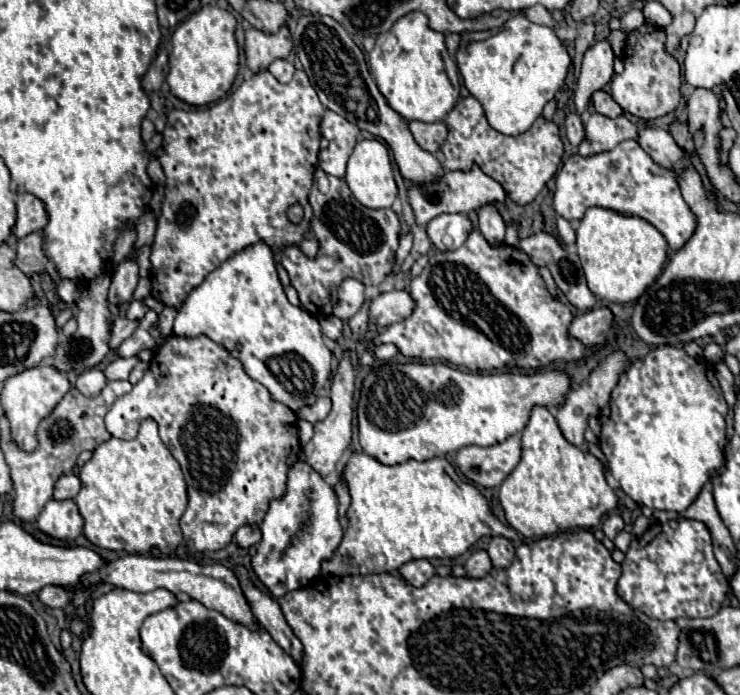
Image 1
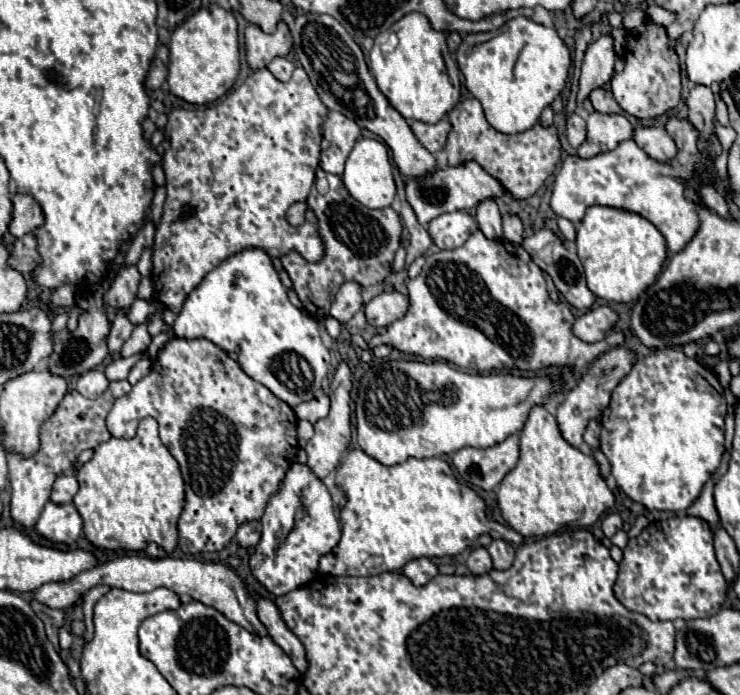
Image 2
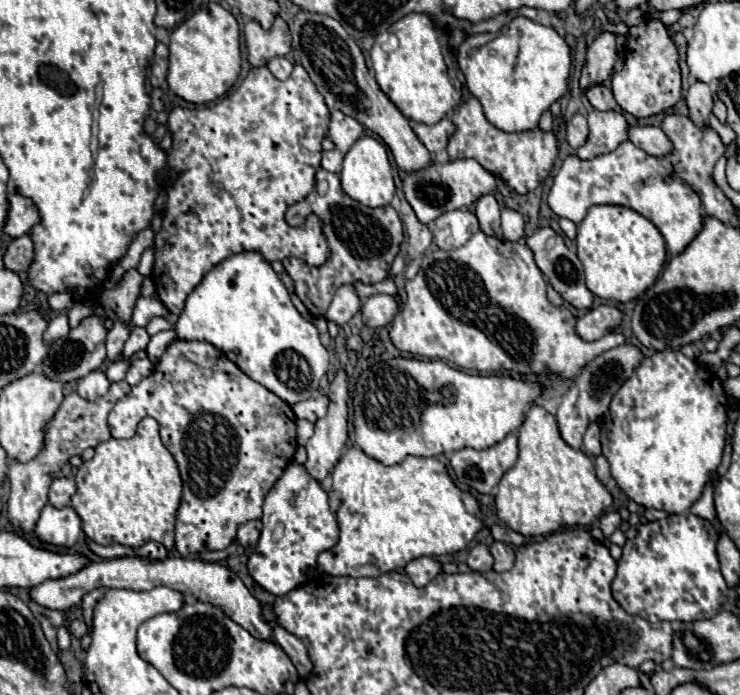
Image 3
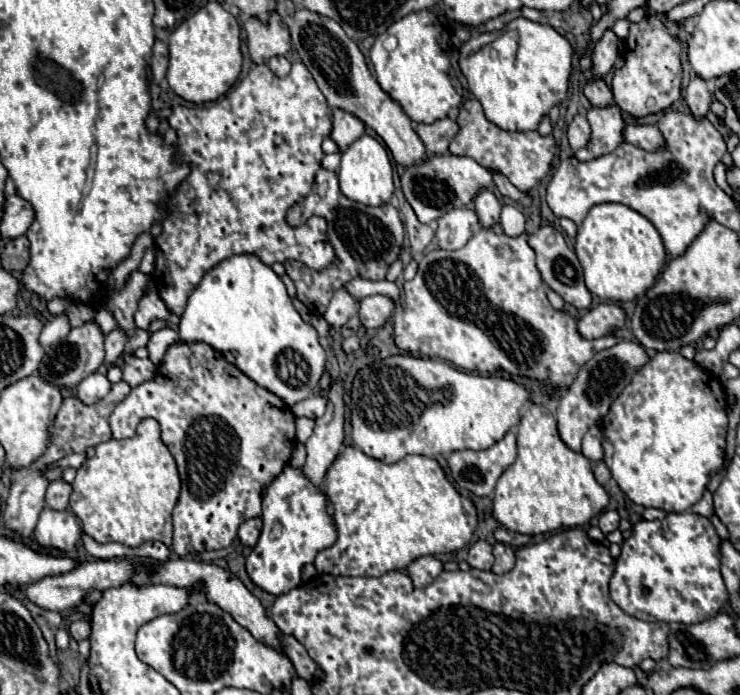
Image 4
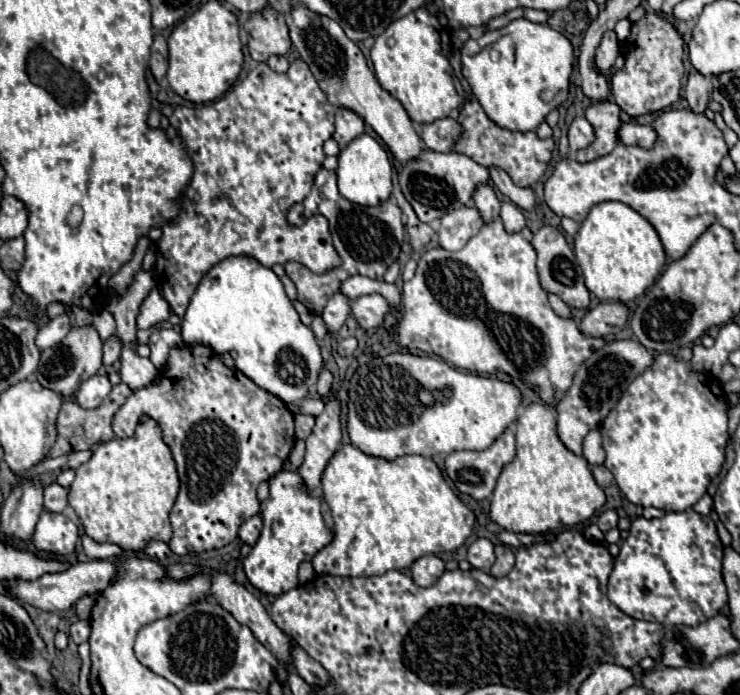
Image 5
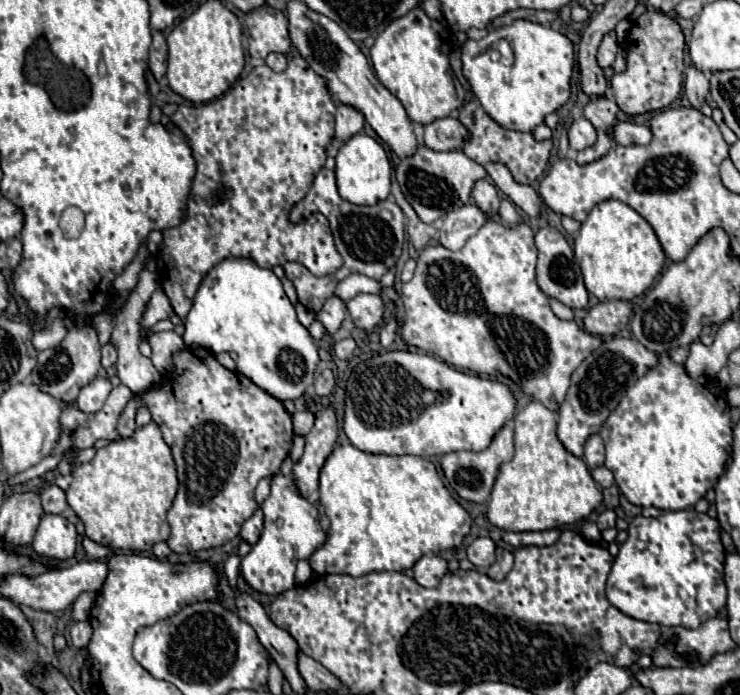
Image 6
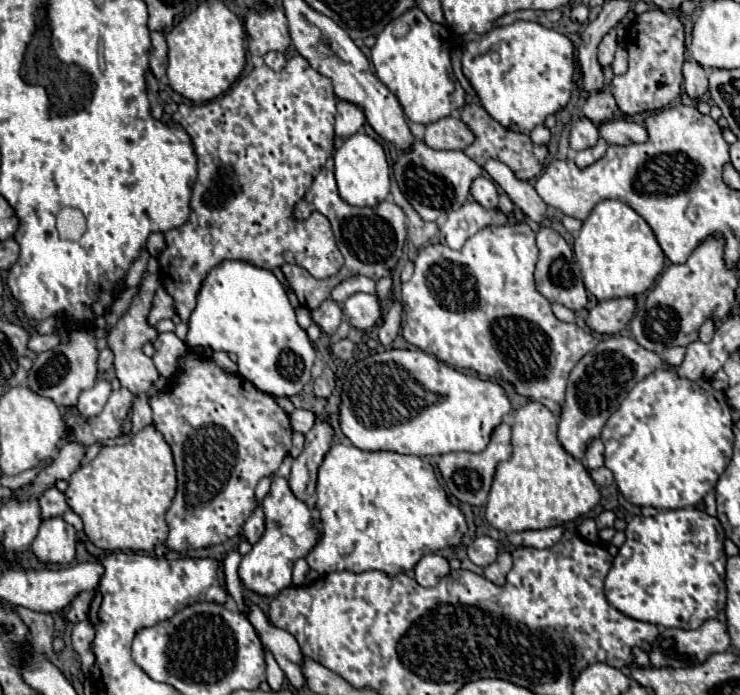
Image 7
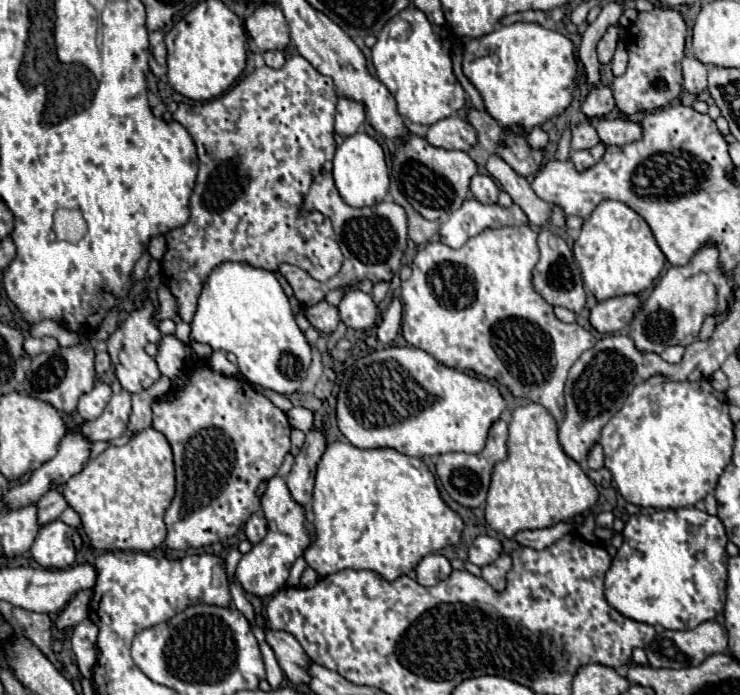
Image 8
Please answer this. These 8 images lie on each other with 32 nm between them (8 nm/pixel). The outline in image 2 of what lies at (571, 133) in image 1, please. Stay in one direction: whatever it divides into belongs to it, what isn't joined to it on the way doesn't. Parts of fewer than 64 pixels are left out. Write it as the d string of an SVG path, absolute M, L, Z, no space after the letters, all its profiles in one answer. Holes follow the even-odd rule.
M572 114L566 120L566 130L568 130L568 142L570 146L578 148L586 140L586 120L580 114Z

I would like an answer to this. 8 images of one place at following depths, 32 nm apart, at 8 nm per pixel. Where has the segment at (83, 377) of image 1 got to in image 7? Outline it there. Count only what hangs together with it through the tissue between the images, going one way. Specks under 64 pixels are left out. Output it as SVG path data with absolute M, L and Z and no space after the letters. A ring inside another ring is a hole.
M98 378L96 384L90 388L90 390L84 390L78 398L78 406L76 410L82 414L82 416L98 416L110 396L112 388L106 380Z

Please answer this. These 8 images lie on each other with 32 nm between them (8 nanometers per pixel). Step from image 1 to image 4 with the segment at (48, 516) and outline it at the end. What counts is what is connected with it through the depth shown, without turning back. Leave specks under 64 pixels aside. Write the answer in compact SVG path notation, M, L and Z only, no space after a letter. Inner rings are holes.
M44 508L34 530L34 540L42 548L56 548L60 552L70 552L80 538L80 526L76 518L68 512L56 512Z

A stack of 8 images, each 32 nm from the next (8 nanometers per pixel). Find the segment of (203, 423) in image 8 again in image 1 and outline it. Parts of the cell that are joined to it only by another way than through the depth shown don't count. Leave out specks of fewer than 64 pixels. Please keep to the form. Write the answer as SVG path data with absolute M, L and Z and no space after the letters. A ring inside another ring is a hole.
M168 336L166 342L158 348L158 352L154 354L154 360L150 360L150 368L148 372L144 374L144 378L134 384L132 392L128 392L126 396L120 396L110 412L106 414L106 428L108 432L114 436L114 438L124 438L124 440L132 440L136 434L138 434L138 426L144 418L154 418L160 426L160 438L162 442L168 446L168 450L172 452L172 456L178 460L182 472L184 472L184 480L186 480L186 486L188 486L188 506L180 518L180 530L182 530L182 536L184 536L184 546L190 554L196 554L196 552L206 552L206 550L222 550L226 544L230 544L236 528L244 526L244 524L260 524L266 510L268 510L268 504L274 500L274 498L280 498L286 490L286 476L288 476L288 470L292 468L292 464L298 460L298 452L300 452L300 442L298 442L298 430L296 430L296 414L294 414L294 424L292 424L292 410L276 400L272 400L270 392L256 380L252 380L240 360L232 358L230 352L212 342L210 338L206 336L198 336L198 338L180 338L180 336Z

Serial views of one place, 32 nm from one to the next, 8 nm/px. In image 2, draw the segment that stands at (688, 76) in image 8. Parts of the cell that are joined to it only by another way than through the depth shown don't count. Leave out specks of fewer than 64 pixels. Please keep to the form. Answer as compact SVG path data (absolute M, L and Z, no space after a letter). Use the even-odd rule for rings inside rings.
M696 84L692 86L688 98L688 120L696 126L696 130L700 132L700 148L704 148L706 138L710 134L714 134L714 126L712 126L712 118L714 118L714 94L708 86Z

